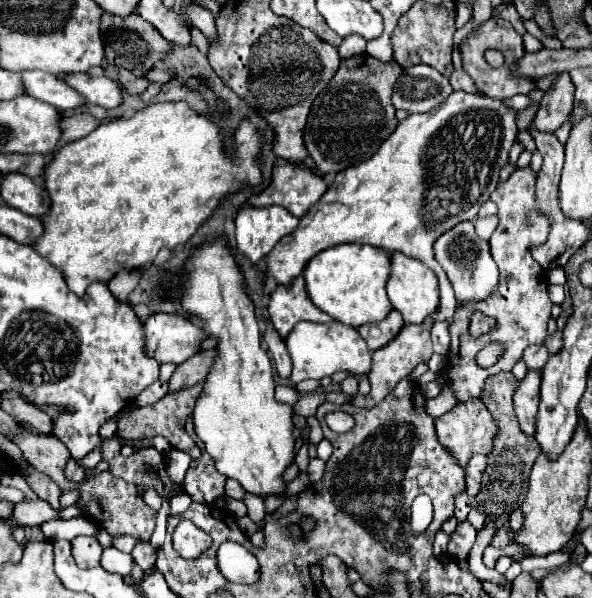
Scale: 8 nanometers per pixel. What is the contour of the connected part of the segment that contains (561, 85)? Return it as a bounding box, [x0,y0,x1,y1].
[533,72,575,132]

